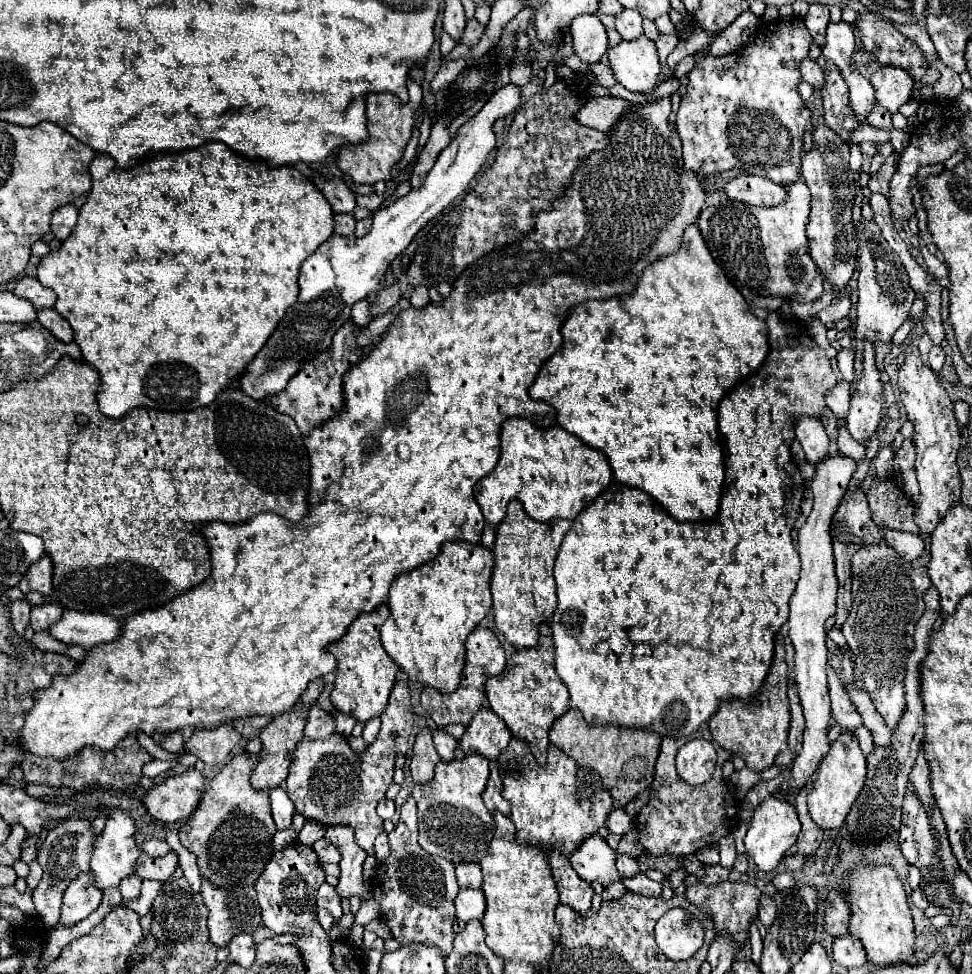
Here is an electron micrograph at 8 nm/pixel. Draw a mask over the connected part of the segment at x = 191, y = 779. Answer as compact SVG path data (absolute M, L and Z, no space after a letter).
M189 768L187 772L165 778L161 784L153 786L143 802L155 820L177 822L193 816L203 792L203 774L195 768Z

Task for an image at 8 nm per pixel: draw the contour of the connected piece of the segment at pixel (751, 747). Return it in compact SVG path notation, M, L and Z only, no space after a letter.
M775 638L775 656L773 666L765 678L765 686L759 694L759 704L741 704L741 702L725 702L717 710L717 714L709 720L713 740L729 750L733 756L745 760L747 768L761 772L773 766L775 756L787 748L787 732L789 732L789 698L787 698L787 662L785 662L785 644L783 638Z

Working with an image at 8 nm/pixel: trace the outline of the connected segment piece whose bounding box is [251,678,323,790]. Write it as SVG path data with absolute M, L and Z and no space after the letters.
M321 678L313 680L313 682L307 686L307 690L301 694L301 698L297 700L297 704L295 704L289 712L285 712L285 714L281 714L281 716L275 716L275 718L261 730L261 734L259 734L259 738L261 738L259 764L257 764L257 768L253 770L253 774L251 774L251 784L253 784L253 788L257 788L257 790L273 790L273 788L279 788L279 786L285 782L289 764L291 764L291 760L293 760L295 746L297 746L299 740L303 738L303 726L305 726L307 712L309 712L309 708L317 702L321 690L323 690L323 680L321 680Z

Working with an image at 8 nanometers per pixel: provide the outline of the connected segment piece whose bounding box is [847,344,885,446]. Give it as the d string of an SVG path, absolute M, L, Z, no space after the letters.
M865 344L863 378L857 382L857 392L851 398L847 428L859 444L867 446L871 440L871 434L877 432L883 416L885 416L883 382L875 366L875 350L871 344Z

